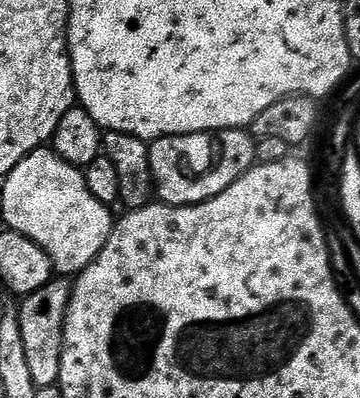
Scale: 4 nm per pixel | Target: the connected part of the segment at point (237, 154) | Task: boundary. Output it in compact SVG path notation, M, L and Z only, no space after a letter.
M235 127L155 138L148 147L149 171L155 194L170 205L198 204L222 194L239 172L255 162L254 149L245 133L245 130Z

